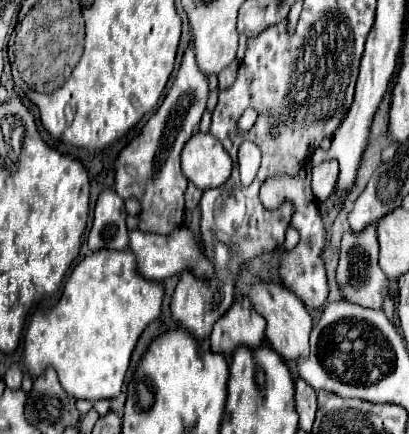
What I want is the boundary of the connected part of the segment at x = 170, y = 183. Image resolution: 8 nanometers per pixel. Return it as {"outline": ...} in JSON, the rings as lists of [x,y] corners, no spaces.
{"outline":[[[191,40],[183,54],[175,82],[171,90],[165,94],[157,112],[143,126],[141,134],[133,138],[115,160],[115,186],[113,188],[117,196],[123,196],[123,200],[127,198],[139,200],[141,204],[139,230],[141,232],[169,236],[183,222],[183,210],[185,210],[183,194],[187,190],[187,180],[181,176],[179,154],[185,142],[197,130],[199,120],[205,112],[207,96],[209,96],[207,76],[197,66],[193,44],[195,42]]]}

